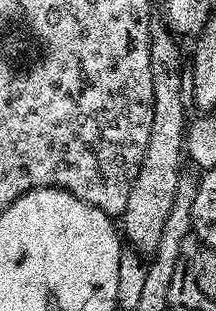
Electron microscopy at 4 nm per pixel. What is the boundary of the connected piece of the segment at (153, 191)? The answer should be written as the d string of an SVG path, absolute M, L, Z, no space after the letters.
M151 21L150 63L152 64L152 96L154 97L152 136L148 136L148 148L144 152L140 172L132 184L132 192L128 194L128 208L124 208L120 216L120 230L125 241L129 245L131 242L135 246L133 249L142 256L153 255L154 249L160 244L164 224L168 221L168 212L172 212L172 204L176 200L176 188L180 177L178 169L182 166L182 158L184 162L188 98L187 95L186 98L182 95L184 62L182 66L182 54L174 41L176 41L175 35L165 21Z

